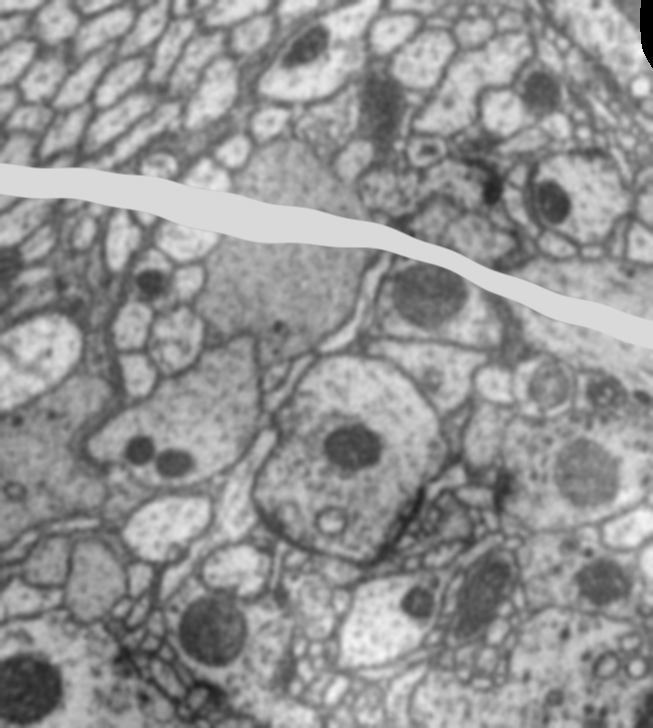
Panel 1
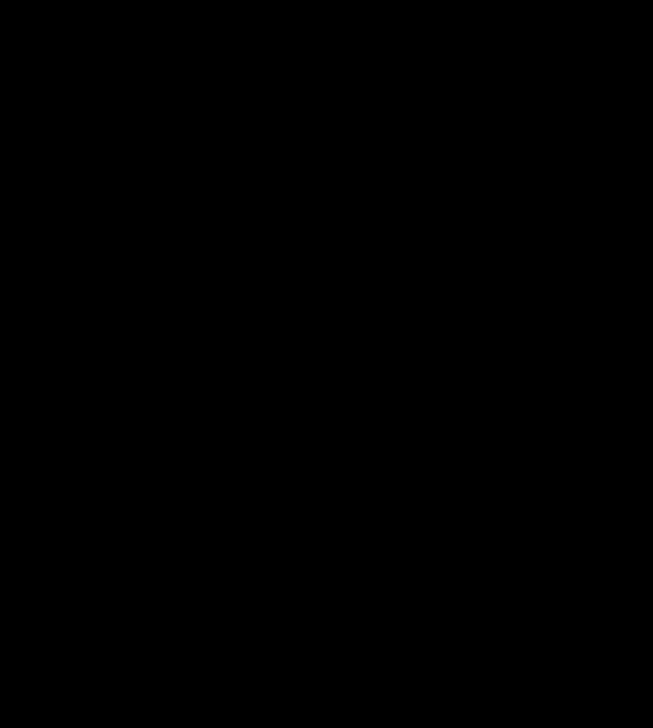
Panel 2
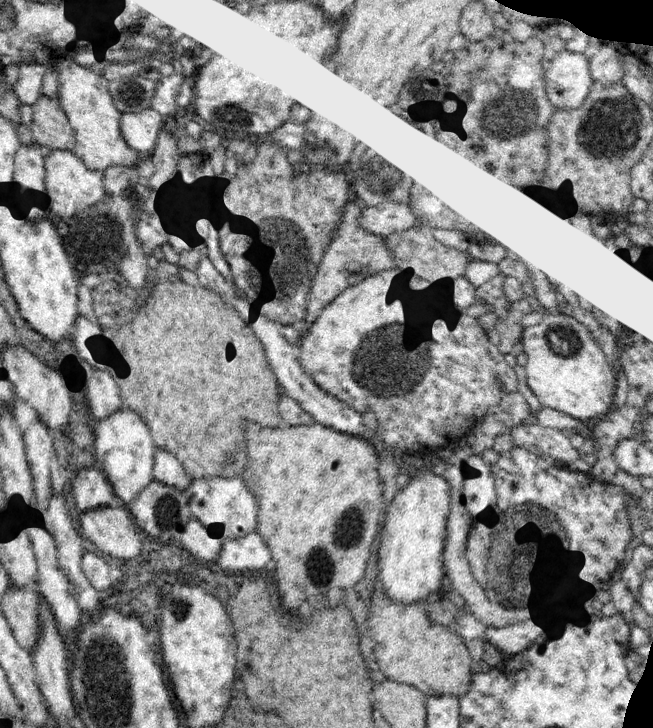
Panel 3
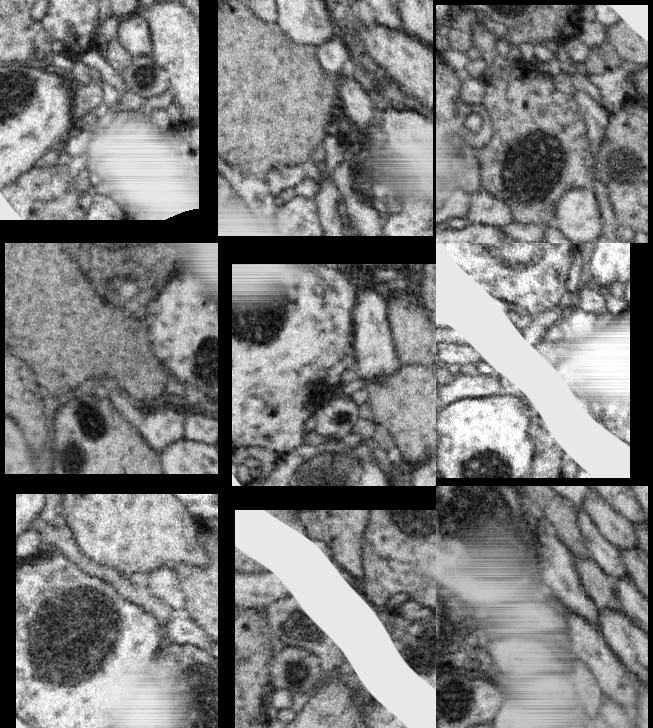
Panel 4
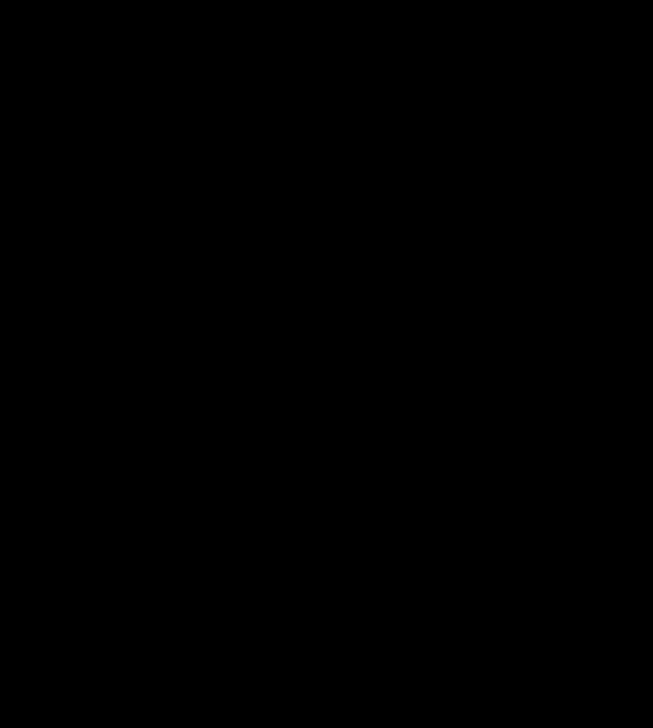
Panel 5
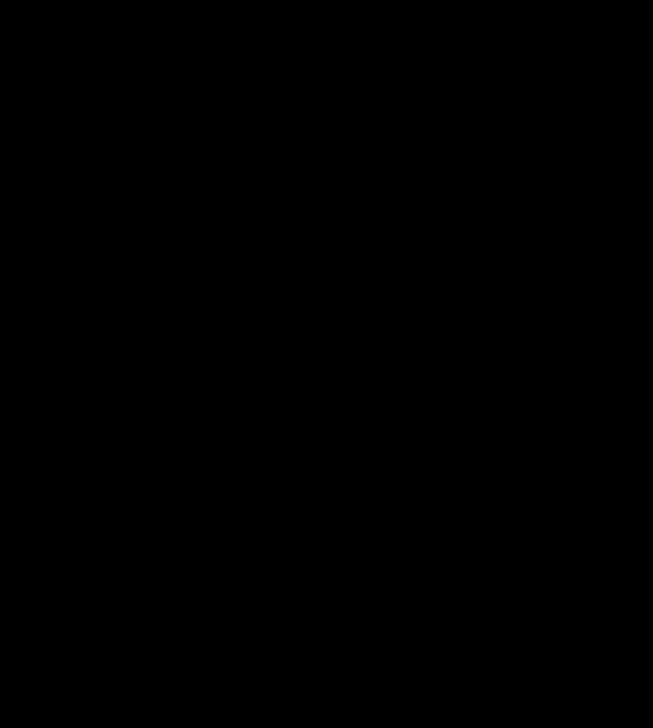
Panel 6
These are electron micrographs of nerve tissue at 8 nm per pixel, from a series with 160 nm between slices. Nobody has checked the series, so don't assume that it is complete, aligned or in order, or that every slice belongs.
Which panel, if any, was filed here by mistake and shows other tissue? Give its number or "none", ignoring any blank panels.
none

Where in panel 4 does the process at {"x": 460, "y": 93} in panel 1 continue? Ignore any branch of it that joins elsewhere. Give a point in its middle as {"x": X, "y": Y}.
{"x": 178, "y": 46}

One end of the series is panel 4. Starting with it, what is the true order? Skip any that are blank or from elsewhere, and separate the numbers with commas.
4, 3, 1

